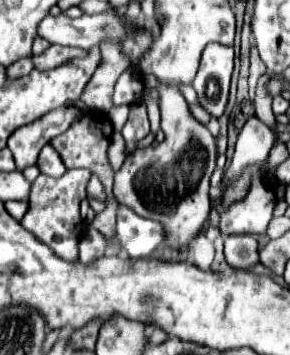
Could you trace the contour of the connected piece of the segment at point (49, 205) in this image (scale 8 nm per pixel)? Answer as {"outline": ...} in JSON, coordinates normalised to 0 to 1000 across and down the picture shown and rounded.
{"outline":[[[245,476],[231,482],[217,499],[190,504],[190,499],[162,499],[162,493],[134,493],[114,521],[107,521],[107,544],[100,544],[100,594],[86,600],[86,611],[72,617],[72,634],[107,651],[134,679],[148,679],[162,696],[183,701],[183,713],[224,735],[266,735],[266,685],[279,679],[279,662],[293,656],[293,623],[279,617],[272,600],[272,572],[300,555],[293,527],[307,510],[314,487],[293,476]]]}

